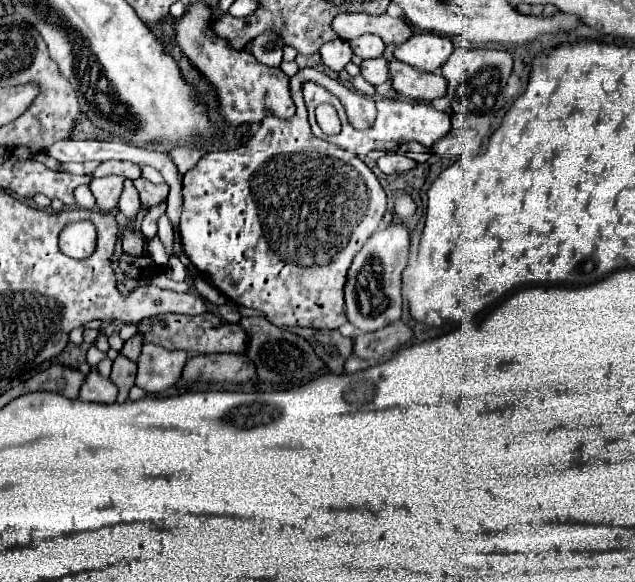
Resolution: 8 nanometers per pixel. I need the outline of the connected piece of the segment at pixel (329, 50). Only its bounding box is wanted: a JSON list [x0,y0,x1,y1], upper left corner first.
[320,40,352,72]

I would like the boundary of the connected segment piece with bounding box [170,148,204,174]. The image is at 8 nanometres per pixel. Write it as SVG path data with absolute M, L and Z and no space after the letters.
M174 148L172 150L172 160L174 160L174 164L178 166L178 170L184 174L184 172L188 172L188 168L192 168L192 166L196 166L196 162L200 160L200 156L202 156L204 152L202 150L190 150L190 148Z

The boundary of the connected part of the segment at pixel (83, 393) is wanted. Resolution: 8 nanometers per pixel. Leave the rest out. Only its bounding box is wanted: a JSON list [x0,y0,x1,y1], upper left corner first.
[80,370,118,404]

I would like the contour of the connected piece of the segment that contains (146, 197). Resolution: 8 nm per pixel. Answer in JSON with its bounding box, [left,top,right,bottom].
[134,178,170,208]

